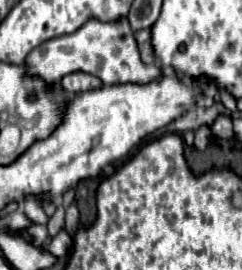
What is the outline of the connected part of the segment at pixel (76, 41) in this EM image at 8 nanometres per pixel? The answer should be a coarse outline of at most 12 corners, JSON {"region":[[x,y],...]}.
{"region":[[90,19],[76,35],[26,55],[30,75],[56,87],[76,71],[104,85],[162,77],[142,65],[128,19]]}

